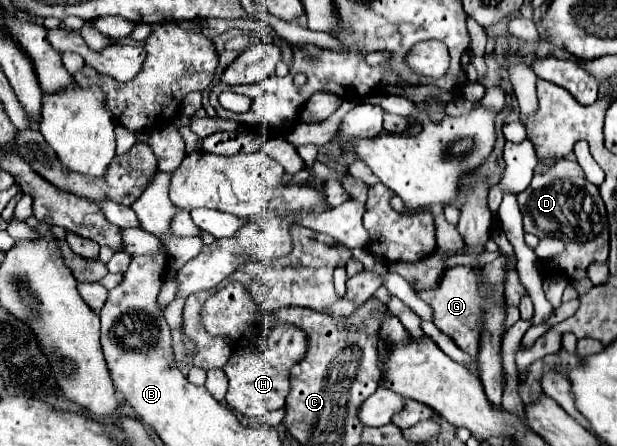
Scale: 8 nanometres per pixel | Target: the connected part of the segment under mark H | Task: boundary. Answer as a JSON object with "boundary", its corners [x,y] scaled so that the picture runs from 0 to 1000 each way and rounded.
{"boundary":[[[462,722],[442,726],[433,749],[420,753],[410,771],[384,780],[361,825],[371,852],[371,874],[365,888],[371,915],[404,937],[423,937],[436,919],[459,915],[468,883],[468,830],[494,798],[494,789],[498,749],[488,735]]]}

